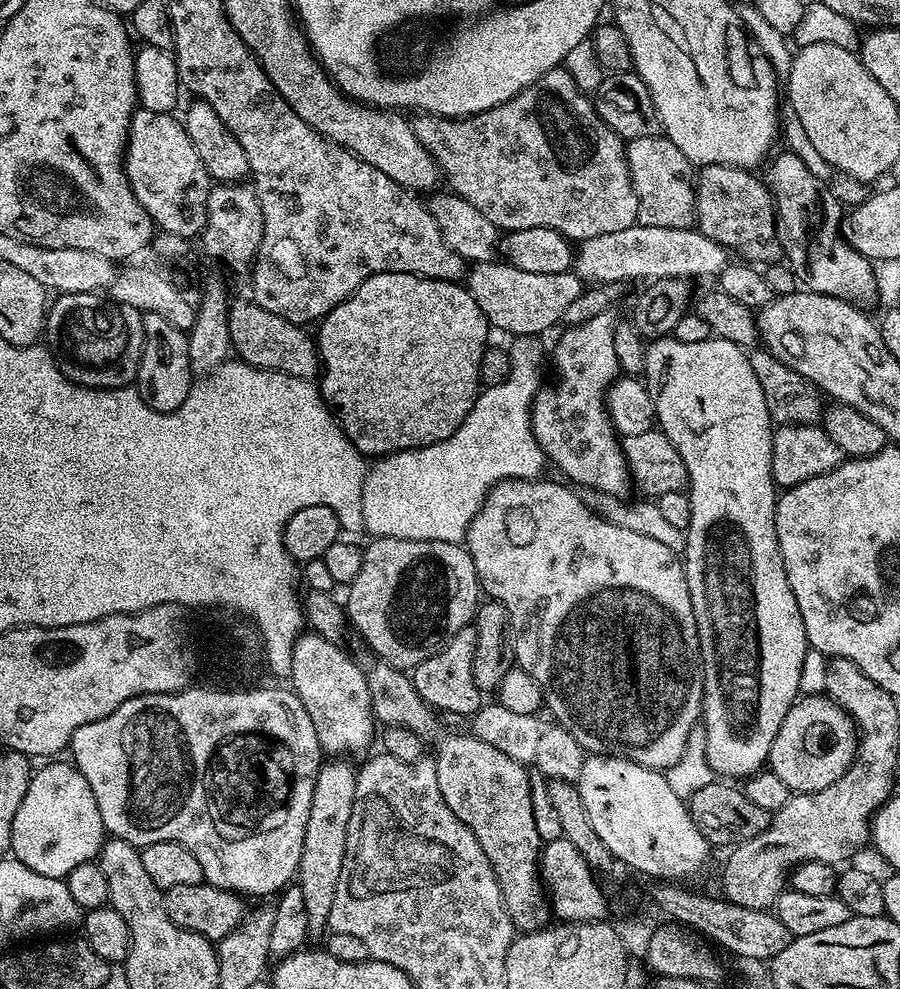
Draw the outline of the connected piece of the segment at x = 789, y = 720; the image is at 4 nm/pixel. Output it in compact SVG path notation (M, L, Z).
M801 695L793 704L792 709L782 718L782 726L770 746L770 754L766 761L767 767L788 787L789 793L798 792L817 792L826 790L830 782L838 782L842 774L851 766L856 758L856 745L858 743L858 729L852 723L851 716L835 704L833 700L828 699L827 695L820 696Z

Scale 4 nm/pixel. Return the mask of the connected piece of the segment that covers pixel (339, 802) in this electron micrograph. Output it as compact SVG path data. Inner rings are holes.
M328 762L323 765L314 782L314 798L310 798L310 818L306 818L306 838L300 859L298 887L302 890L302 898L306 906L309 937L323 937L328 928L330 906L334 906L334 894L338 886L338 878L342 874L342 858L346 854L346 834L350 826L350 814L354 810L354 790L356 789L355 767L344 764L348 762Z

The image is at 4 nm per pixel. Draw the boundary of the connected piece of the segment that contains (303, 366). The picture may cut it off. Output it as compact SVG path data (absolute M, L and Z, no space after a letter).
M240 300L228 310L228 329L232 339L232 352L246 364L265 368L271 372L290 374L294 378L315 381L321 375L320 349L317 341L295 320L270 314L260 304Z

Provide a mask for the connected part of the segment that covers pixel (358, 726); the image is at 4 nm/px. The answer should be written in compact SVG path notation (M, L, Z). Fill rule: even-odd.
M302 634L292 651L291 691L306 706L310 722L318 734L318 742L329 757L344 758L347 752L367 753L378 721L372 714L370 686L365 669L360 669L340 644L315 634Z

